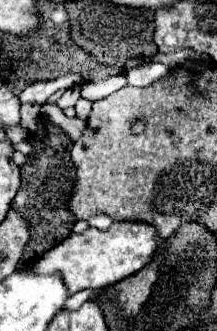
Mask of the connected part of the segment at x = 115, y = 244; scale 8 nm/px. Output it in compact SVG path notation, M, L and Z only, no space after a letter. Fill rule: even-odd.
M115 221L107 231L89 227L85 233L71 233L67 239L45 251L33 265L35 273L61 273L69 295L83 289L103 289L113 285L139 269L143 269L159 247L157 231L151 225L137 221Z

